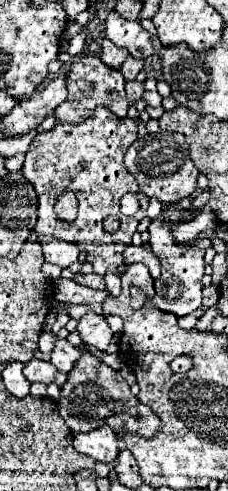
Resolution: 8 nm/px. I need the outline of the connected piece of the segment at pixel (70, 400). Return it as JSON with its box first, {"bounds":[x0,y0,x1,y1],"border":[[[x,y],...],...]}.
{"bounds":[58,354,160,438],"border":[[[84,354],[70,370],[58,406],[60,416],[74,434],[94,430],[96,426],[100,426],[100,422],[108,424],[116,434],[134,432],[144,438],[152,438],[152,434],[156,434],[156,430],[160,428],[160,420],[156,418],[156,414],[152,414],[148,406],[138,402],[138,398],[130,392],[130,386],[120,376],[120,372],[112,370],[92,354]]]}

